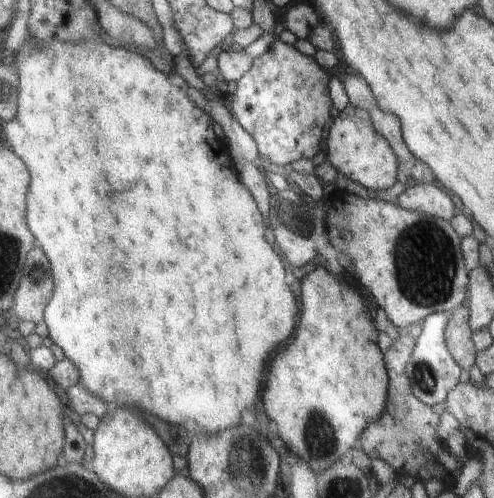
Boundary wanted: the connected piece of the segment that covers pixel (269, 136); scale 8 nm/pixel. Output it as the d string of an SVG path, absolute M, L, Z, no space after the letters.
M279 38L268 42L268 49L254 59L252 68L240 81L236 91L226 98L231 102L229 108L240 126L252 136L262 157L272 164L287 168L294 160L300 158L314 159L320 150L322 130L330 118L330 94L328 94L328 74L314 57L302 54L294 45L284 43Z

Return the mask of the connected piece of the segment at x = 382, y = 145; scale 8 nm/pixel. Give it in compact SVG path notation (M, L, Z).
M348 105L341 110L338 117L331 122L327 130L326 156L330 164L344 174L346 178L370 188L370 190L386 190L396 182L396 154L386 139L378 134L368 112Z

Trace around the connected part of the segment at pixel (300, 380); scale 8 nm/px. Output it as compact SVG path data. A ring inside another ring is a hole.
M317 267L302 282L302 298L298 334L290 340L292 346L286 346L276 354L262 398L266 414L276 424L284 444L319 475L337 463L346 450L351 451L370 422L380 420L388 402L389 374L384 366L385 356L376 344L378 332L362 296L354 288L332 278L326 269Z

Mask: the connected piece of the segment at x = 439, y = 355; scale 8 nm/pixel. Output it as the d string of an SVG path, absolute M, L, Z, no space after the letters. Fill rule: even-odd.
M434 313L425 318L421 323L420 336L418 336L417 348L414 349L413 357L406 366L412 383L413 393L426 406L433 407L440 402L445 402L449 393L458 385L461 366L458 366L457 359L452 355L446 344L446 327L449 325L449 318L452 313Z

